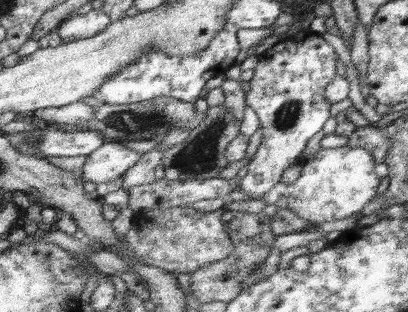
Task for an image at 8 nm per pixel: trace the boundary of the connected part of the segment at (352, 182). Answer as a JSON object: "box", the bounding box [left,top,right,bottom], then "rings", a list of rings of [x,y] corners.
{"box":[260,144,381,227],"rings":[[[349,144],[343,147],[320,148],[314,158],[303,165],[301,175],[292,185],[280,182],[269,194],[261,196],[260,199],[266,204],[276,205],[279,209],[294,210],[298,216],[302,216],[302,219],[308,220],[313,227],[320,226],[324,222],[351,218],[362,212],[367,204],[377,201],[381,176],[375,171],[376,165],[374,155],[366,148],[352,147]]]}

